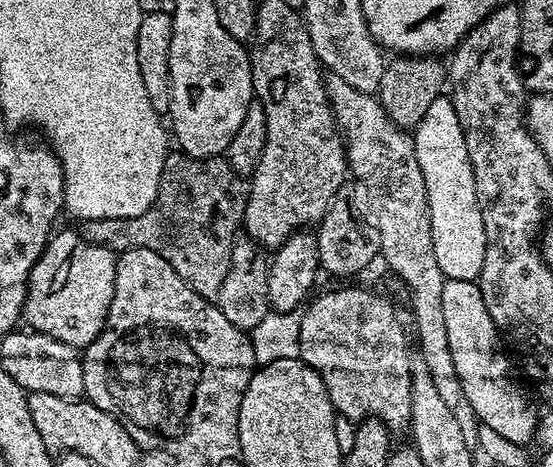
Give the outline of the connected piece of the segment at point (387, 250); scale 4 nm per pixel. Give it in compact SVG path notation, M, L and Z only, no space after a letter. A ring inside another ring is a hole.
M326 72L324 78L329 106L345 139L349 173L373 200L373 213L377 216L375 228L381 240L380 256L383 261L385 257L390 271L409 288L413 321L417 324L416 348L417 345L421 348L418 349L419 355L427 363L427 371L431 371L431 379L443 403L447 403L447 407L451 407L451 415L459 419L463 435L471 443L476 442L479 422L471 403L467 403L467 395L463 395L463 383L459 383L459 374L451 359L451 343L447 343L447 326L443 319L443 291L447 280L439 269L432 246L427 187L415 159L413 138L389 118L374 94L355 91L355 87L343 83L343 79L334 73Z

